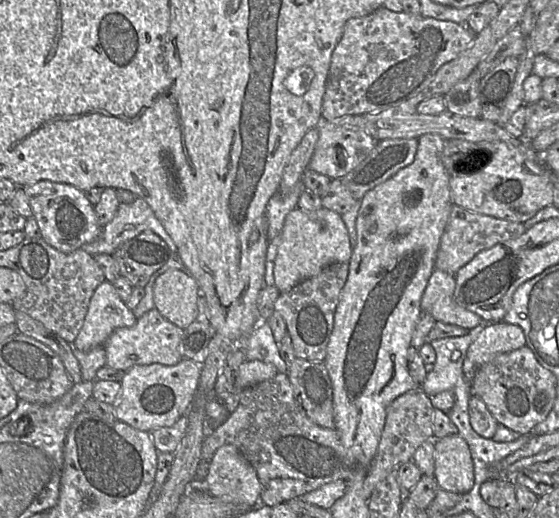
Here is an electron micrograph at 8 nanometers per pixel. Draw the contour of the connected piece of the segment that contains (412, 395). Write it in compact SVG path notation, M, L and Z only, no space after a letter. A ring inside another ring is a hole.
M420 387L398 396L391 402L387 408L386 420L376 455L363 482L366 498L370 497L380 480L385 478L391 471L397 469L401 464L410 461L417 448L424 441L435 439L432 426L433 410L430 396Z

